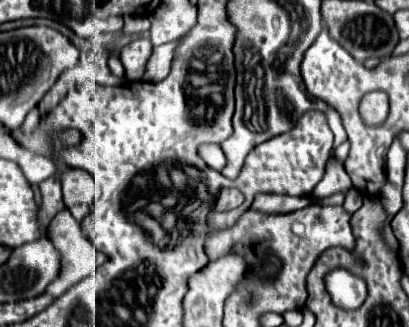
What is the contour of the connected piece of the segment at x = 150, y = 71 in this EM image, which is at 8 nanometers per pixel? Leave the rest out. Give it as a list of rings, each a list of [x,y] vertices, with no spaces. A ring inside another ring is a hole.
[[[170,42],[170,44],[154,48],[154,52],[152,52],[150,60],[148,60],[148,66],[146,66],[144,80],[148,80],[148,82],[160,82],[160,80],[164,80],[168,76],[172,60],[174,60],[176,46],[178,46],[178,42]]]

